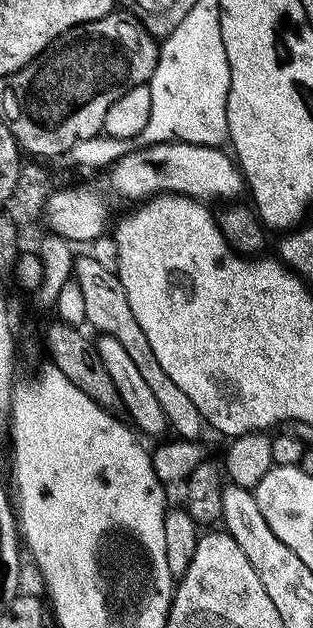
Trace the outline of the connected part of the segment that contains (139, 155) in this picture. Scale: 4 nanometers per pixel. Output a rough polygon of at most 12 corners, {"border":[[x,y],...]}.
{"border":[[193,143],[136,147],[112,163],[120,199],[228,199],[233,156]]}

